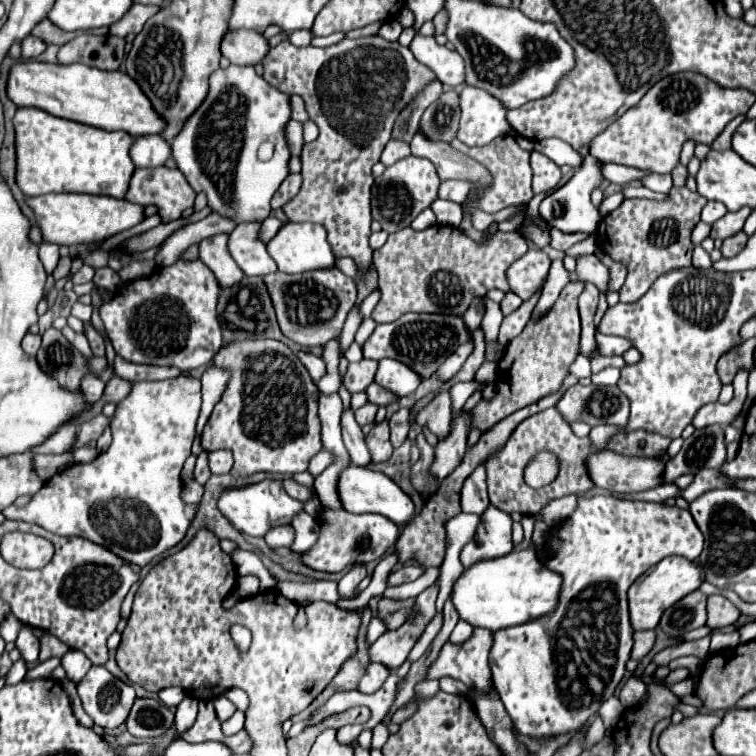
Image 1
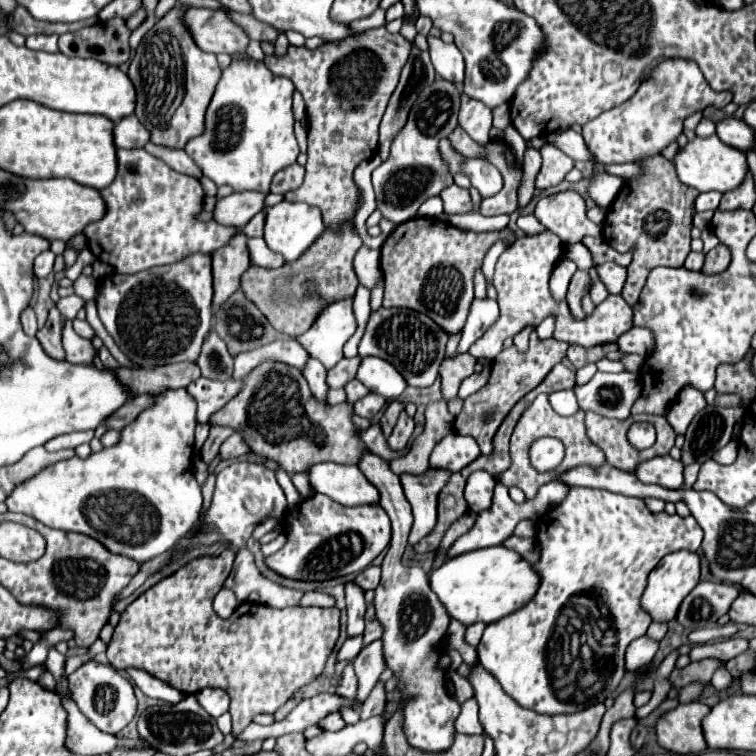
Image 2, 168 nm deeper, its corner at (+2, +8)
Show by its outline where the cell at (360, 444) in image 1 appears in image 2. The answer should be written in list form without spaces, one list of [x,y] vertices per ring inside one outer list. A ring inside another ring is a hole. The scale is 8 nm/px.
[[[365,450],[359,458],[359,470],[375,484],[381,492],[381,506],[389,514],[393,524],[393,538],[389,544],[389,550],[385,554],[385,560],[381,564],[383,576],[381,584],[375,590],[375,610],[377,618],[381,620],[385,632],[381,636],[383,640],[383,652],[387,660],[387,668],[391,668],[395,674],[401,676],[401,688],[403,694],[411,694],[411,700],[405,706],[405,734],[411,746],[421,748],[425,752],[441,752],[453,744],[455,734],[455,718],[459,716],[459,702],[445,692],[443,684],[443,672],[435,670],[437,658],[439,658],[439,642],[445,636],[445,630],[449,626],[449,614],[445,608],[441,608],[441,602],[429,588],[427,576],[423,576],[421,568],[407,568],[401,564],[401,554],[407,546],[409,528],[413,524],[411,506],[403,494],[399,476],[391,472],[389,464],[379,458],[377,454]]]

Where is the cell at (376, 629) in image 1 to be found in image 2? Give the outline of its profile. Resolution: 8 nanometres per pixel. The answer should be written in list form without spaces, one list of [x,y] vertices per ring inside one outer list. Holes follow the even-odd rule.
[[[351,636],[345,640],[345,644],[341,646],[339,654],[337,654],[337,660],[353,660],[363,648],[363,636]]]

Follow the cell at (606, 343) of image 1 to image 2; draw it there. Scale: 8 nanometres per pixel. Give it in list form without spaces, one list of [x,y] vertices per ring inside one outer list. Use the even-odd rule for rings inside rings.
[[[631,328],[617,338],[621,352],[633,352],[647,356],[653,350],[653,334],[647,328]]]

